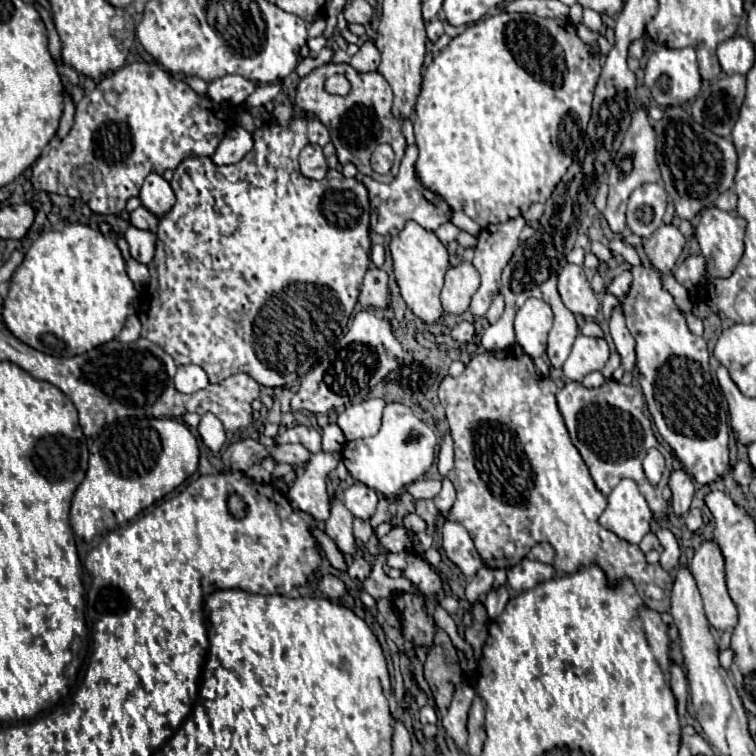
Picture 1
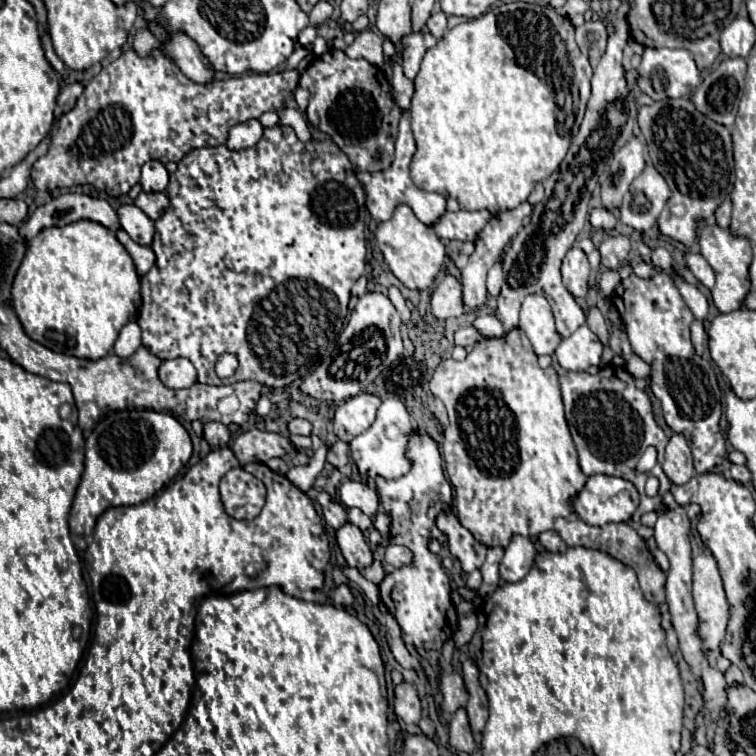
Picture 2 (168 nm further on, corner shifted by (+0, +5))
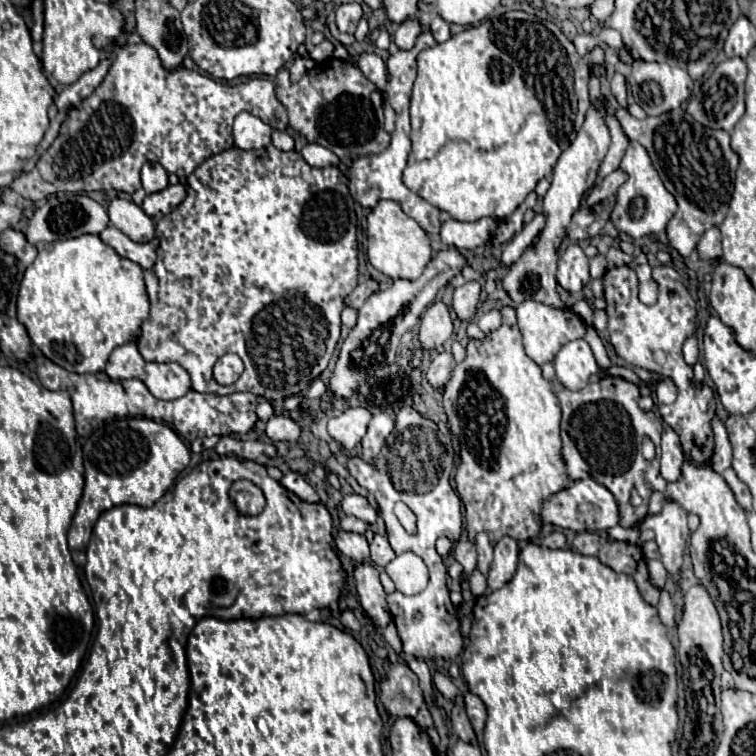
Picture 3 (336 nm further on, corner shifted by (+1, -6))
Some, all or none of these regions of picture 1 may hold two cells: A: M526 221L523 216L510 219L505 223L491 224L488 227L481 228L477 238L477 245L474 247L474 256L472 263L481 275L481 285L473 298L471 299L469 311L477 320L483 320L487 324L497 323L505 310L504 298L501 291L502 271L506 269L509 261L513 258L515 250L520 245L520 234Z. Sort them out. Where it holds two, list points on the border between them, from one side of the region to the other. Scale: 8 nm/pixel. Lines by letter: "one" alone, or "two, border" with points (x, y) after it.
A: two, border (499, 291), (488, 306), (483, 316), (484, 318)

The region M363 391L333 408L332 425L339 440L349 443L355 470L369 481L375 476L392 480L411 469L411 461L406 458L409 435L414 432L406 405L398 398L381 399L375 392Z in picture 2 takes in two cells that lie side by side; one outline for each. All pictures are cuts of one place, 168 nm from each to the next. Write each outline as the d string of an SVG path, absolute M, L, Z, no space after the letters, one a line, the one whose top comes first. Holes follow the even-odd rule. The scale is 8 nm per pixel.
M373 391L371 394L366 392L352 396L333 408L331 421L339 440L350 443L373 424L382 399Z
M398 398L382 399L376 418L370 428L355 437L349 443L355 470L369 481L373 481L375 476L392 480L397 479L411 469L411 461L406 458L406 450L409 435L414 432L411 417L406 405Z

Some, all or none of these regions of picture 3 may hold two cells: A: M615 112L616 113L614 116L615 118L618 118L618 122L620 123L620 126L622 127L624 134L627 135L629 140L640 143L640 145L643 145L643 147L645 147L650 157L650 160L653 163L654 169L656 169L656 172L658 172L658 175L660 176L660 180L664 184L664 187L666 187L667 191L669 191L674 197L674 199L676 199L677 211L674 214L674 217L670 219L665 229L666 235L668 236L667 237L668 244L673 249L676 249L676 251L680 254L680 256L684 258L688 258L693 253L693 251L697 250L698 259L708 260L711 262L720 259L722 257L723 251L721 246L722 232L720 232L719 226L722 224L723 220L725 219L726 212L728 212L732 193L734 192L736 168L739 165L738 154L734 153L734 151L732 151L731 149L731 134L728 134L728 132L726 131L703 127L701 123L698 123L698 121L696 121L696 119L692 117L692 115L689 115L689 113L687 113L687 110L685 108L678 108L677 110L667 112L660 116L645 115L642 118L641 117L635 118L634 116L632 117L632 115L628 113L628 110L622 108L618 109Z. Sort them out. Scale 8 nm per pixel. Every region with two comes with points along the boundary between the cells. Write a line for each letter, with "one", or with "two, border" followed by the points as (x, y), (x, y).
A: two, border (718, 226), (713, 224), (698, 239), (697, 249)

